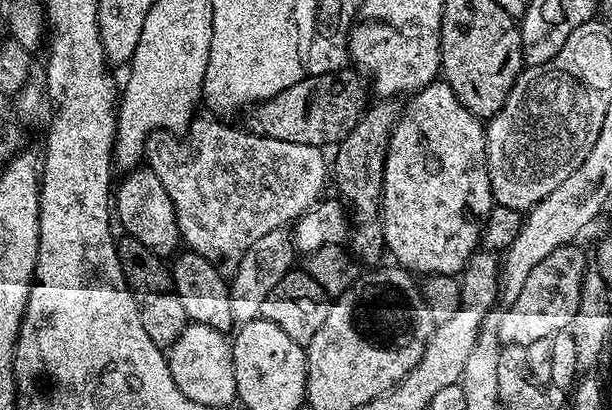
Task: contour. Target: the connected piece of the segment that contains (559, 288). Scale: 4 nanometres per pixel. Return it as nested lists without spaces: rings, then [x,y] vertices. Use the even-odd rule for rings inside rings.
[[[573,244],[555,248],[551,256],[539,260],[539,264],[531,268],[531,276],[527,276],[527,284],[523,284],[523,292],[519,292],[515,304],[501,310],[499,336],[502,343],[527,347],[535,340],[552,338],[559,331],[572,327],[587,269],[585,254],[577,248]]]

